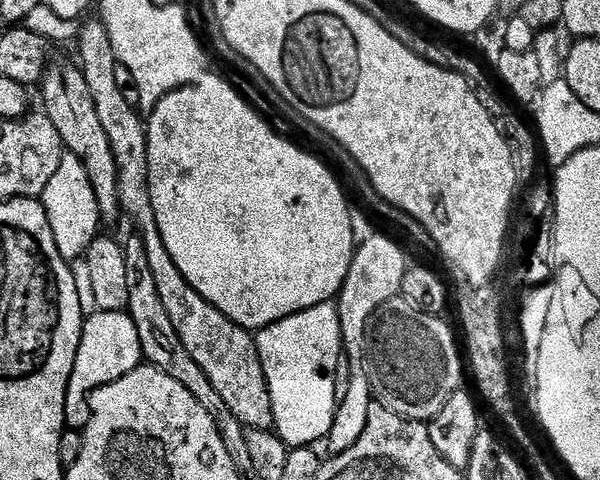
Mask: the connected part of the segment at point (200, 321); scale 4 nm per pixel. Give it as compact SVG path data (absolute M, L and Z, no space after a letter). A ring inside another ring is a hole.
M95 22L88 23L85 27L83 24L79 28L78 66L86 77L86 85L90 85L94 105L98 105L98 117L102 120L102 129L106 129L106 137L110 137L110 149L114 149L114 161L120 170L120 210L127 218L129 215L136 222L135 230L142 233L146 257L150 257L154 282L158 285L158 294L162 296L162 306L166 313L170 313L170 321L174 321L174 329L178 329L178 337L186 353L190 353L190 357L198 361L198 369L202 369L202 373L210 377L210 385L218 389L218 397L222 397L222 401L230 405L230 413L238 417L243 427L273 430L276 425L274 405L270 401L270 389L253 332L247 327L239 327L234 321L230 321L230 317L207 303L188 284L186 277L182 277L178 265L174 265L174 257L170 257L162 241L148 188L148 129L142 115L140 119L141 112L130 101L126 101L126 97L122 97L122 89L118 89L120 73L114 45L110 45L110 37L103 22Z

